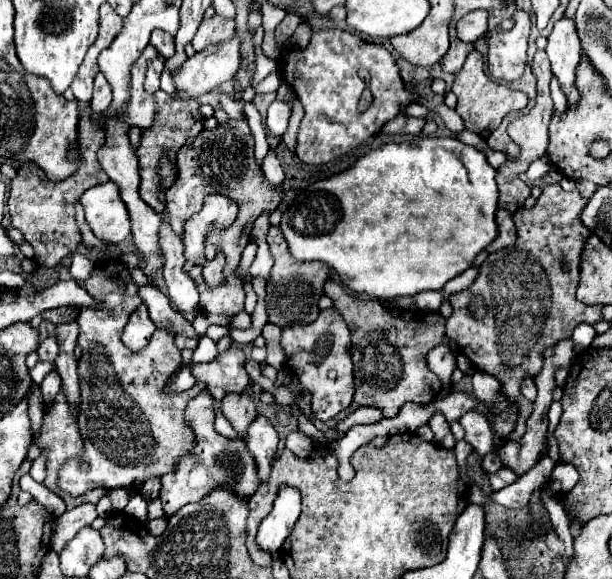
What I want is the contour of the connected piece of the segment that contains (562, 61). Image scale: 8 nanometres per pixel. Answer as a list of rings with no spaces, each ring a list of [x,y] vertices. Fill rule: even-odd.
[[[562,17],[560,21],[556,21],[548,37],[546,53],[552,63],[552,73],[568,99],[568,105],[576,107],[580,103],[580,93],[576,89],[576,67],[580,63],[582,53],[572,19]]]

